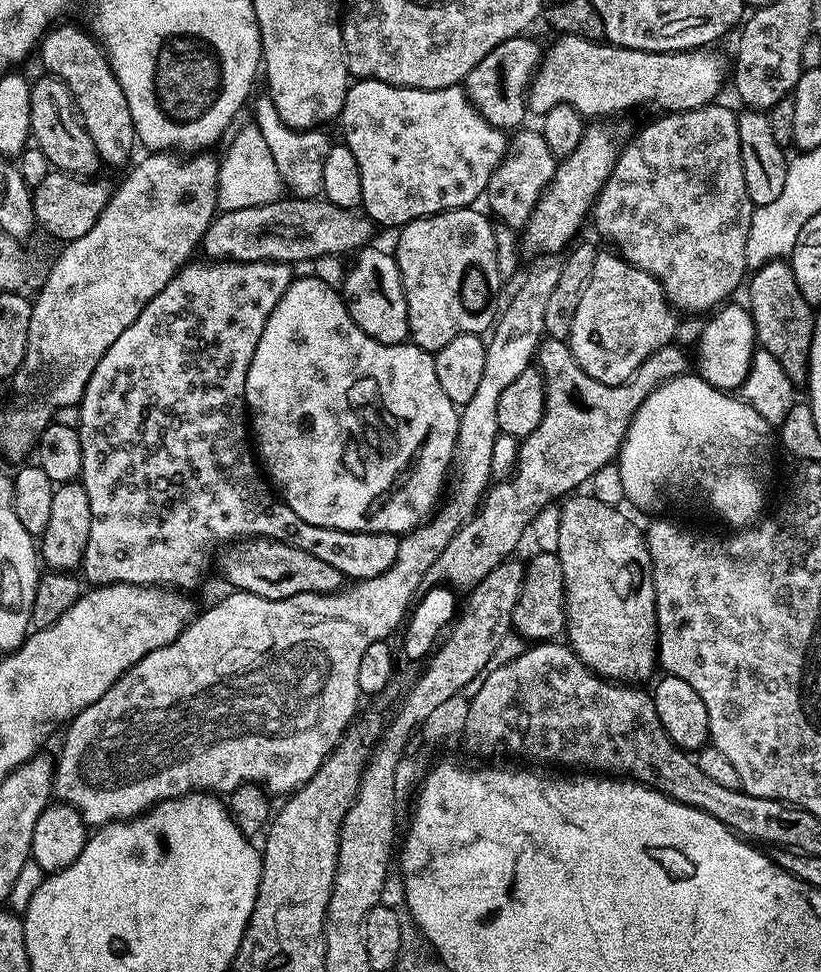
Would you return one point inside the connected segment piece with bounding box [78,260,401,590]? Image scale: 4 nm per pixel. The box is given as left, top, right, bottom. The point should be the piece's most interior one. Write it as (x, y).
(167, 463)

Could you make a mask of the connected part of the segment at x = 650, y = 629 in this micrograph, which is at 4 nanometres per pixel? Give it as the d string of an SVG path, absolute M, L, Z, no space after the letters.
M572 494L567 497L559 505L561 525L558 528L558 548L556 550L556 557L562 562L562 574L564 575L564 619L566 621L566 643L568 647L574 650L574 654L578 654L578 658L582 658L582 662L591 672L596 672L603 676L605 680L615 680L617 682L644 682L652 671L657 671L658 668L658 641L656 638L656 603L654 602L654 594L650 594L650 590L638 590L638 592L610 592L612 588L604 588L604 584L590 584L590 576L592 570L588 570L588 542L590 538L594 538L602 528L604 522L618 522L614 520L621 509L617 505L607 504L604 500L599 500L596 496L580 496L584 494Z

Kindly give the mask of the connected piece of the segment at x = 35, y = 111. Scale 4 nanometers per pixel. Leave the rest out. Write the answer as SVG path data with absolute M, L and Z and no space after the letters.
M41 75L41 80L33 79L30 90L30 137L31 143L42 150L42 154L48 159L49 165L53 169L61 172L68 172L71 176L82 176L92 178L96 172L102 168L102 161L94 142L90 142L90 134L86 134L86 126L80 121L80 115L76 109L74 98L65 84L57 76Z

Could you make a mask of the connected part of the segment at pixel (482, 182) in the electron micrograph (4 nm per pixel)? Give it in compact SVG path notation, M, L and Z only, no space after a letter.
M356 80L344 99L339 124L344 131L342 143L353 152L362 173L363 215L369 216L373 225L385 224L393 230L424 216L437 216L452 208L475 205L475 200L487 193L490 174L494 174L502 162L508 145L508 136L478 114L460 86L422 90L399 88L377 80Z

